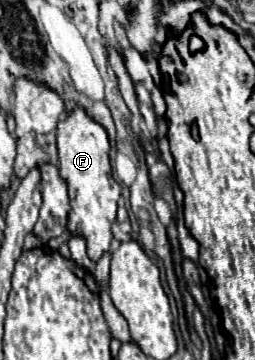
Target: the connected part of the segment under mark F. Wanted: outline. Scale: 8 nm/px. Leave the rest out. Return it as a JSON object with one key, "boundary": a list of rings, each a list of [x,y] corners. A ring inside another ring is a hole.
{"boundary":[[[76,106],[72,112],[64,116],[64,120],[56,126],[56,140],[58,140],[58,154],[60,154],[60,174],[68,182],[68,194],[72,212],[68,216],[68,230],[64,236],[53,238],[48,247],[57,250],[60,245],[67,243],[72,234],[80,234],[88,242],[88,256],[98,262],[98,258],[110,250],[112,232],[110,224],[116,220],[116,204],[120,198],[120,184],[112,178],[110,168],[110,142],[106,128],[92,120],[88,112]]]}

